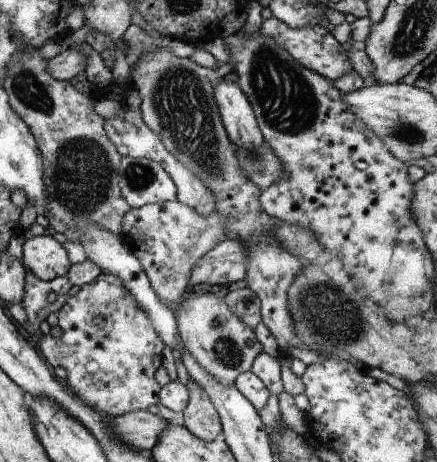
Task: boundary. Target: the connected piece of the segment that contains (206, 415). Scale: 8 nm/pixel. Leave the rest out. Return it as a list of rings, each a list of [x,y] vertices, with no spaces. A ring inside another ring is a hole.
[[[188,380],[187,388],[190,402],[184,410],[184,426],[204,442],[214,442],[221,438],[223,427],[208,394],[194,380]]]

